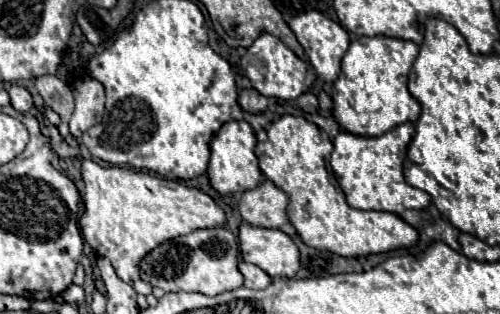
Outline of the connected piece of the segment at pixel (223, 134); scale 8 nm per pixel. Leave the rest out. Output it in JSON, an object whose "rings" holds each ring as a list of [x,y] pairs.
{"rings":[[[229,121],[215,133],[211,141],[211,161],[207,169],[207,177],[215,191],[219,191],[221,195],[243,193],[247,189],[255,189],[263,181],[259,161],[255,155],[255,145],[257,139],[253,127],[247,121]]]}

